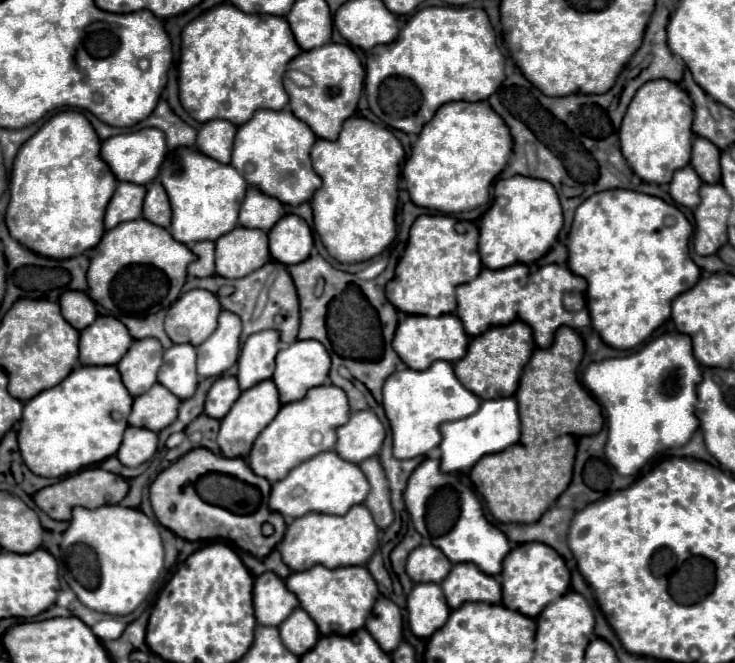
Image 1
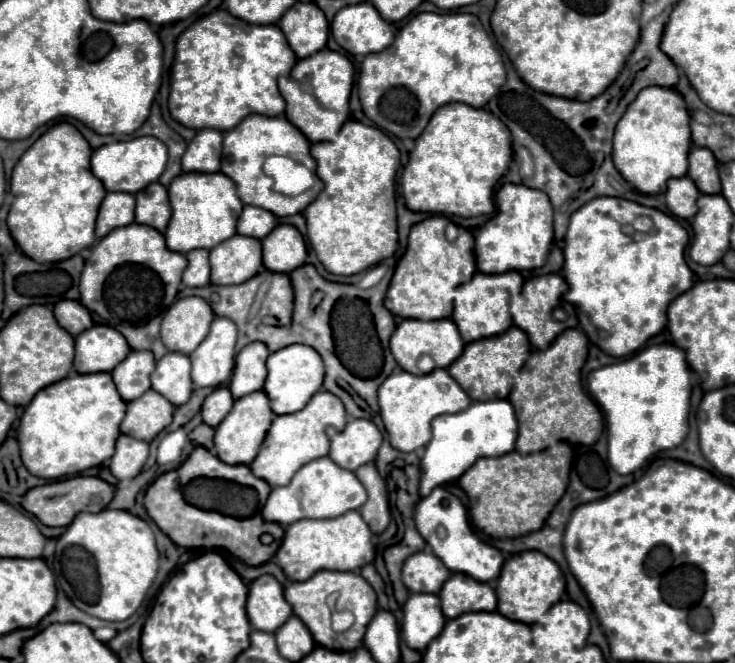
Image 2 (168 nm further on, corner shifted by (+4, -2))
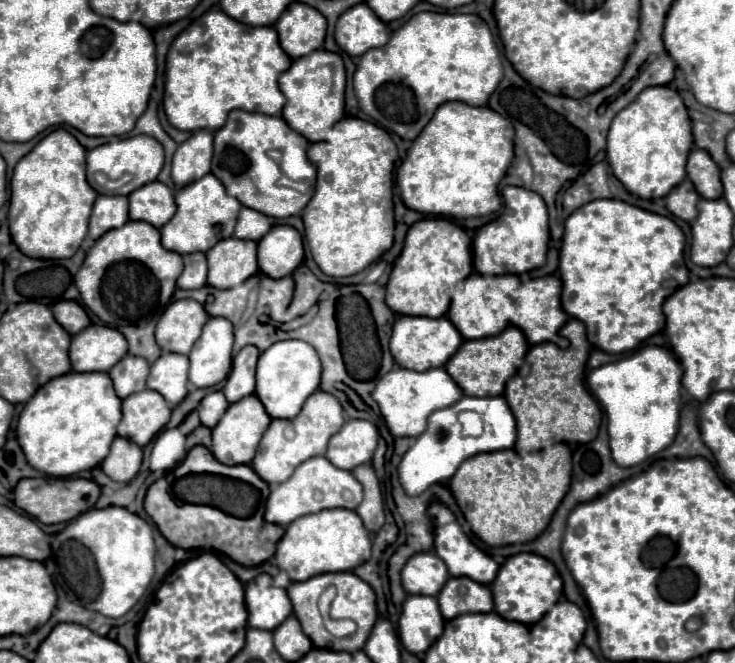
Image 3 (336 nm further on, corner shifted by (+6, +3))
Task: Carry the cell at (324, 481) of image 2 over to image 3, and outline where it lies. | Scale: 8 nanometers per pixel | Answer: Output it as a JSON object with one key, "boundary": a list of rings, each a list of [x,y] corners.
{"boundary":[[[314,456],[302,462],[286,482],[272,486],[270,496],[266,500],[264,520],[278,526],[288,526],[290,522],[294,522],[304,514],[314,514],[328,508],[354,510],[360,502],[362,502],[362,484],[354,478],[354,474],[348,470],[338,470],[326,456]]]}

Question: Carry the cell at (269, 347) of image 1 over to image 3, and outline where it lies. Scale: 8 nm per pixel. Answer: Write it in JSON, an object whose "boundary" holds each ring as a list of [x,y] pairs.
{"boundary":[[[244,346],[234,356],[232,372],[226,378],[226,384],[222,388],[228,402],[238,402],[240,398],[254,394],[254,388],[256,388],[254,374],[256,374],[258,356],[260,356],[260,350],[256,346]]]}

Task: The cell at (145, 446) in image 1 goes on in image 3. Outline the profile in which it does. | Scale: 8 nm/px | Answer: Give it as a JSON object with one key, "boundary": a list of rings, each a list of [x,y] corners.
{"boundary":[[[116,436],[110,454],[100,464],[102,470],[116,482],[130,482],[142,464],[142,448],[128,438]]]}

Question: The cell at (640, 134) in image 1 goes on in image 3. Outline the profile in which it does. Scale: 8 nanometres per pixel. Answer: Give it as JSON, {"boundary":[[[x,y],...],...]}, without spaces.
{"boundary":[[[648,86],[638,98],[616,114],[608,132],[608,162],[614,176],[626,186],[628,192],[640,198],[662,198],[666,196],[682,178],[686,178],[686,158],[692,148],[692,120],[680,98],[680,94],[670,86]]]}

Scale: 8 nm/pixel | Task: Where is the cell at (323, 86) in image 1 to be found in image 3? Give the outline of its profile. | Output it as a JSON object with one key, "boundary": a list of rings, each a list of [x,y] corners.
{"boundary":[[[314,50],[308,56],[296,58],[292,66],[280,74],[280,90],[286,96],[282,118],[292,130],[298,130],[308,142],[324,140],[324,132],[344,116],[344,88],[346,70],[340,54],[328,50]]]}

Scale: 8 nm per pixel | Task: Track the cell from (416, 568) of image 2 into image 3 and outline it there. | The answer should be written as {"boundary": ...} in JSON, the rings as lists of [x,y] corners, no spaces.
{"boundary":[[[434,552],[414,554],[402,568],[402,586],[408,594],[438,594],[448,578],[446,564]]]}

